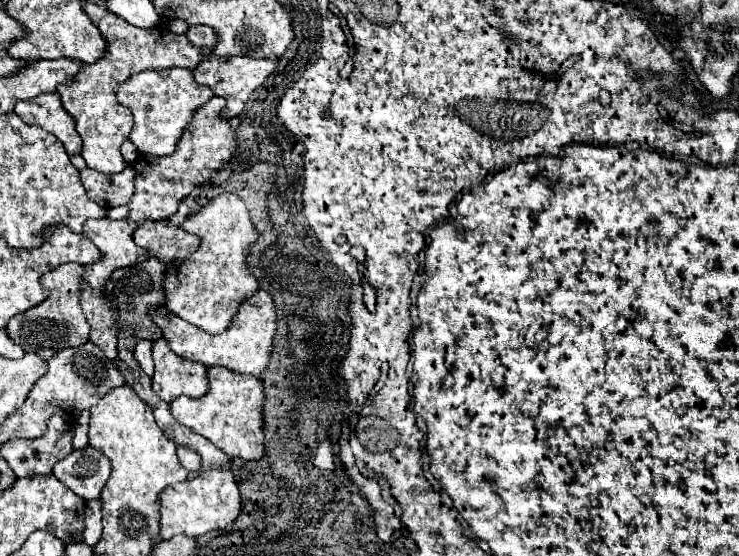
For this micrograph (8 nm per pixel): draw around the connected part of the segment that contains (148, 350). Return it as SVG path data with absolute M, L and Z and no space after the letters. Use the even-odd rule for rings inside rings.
M140 340L138 344L136 344L136 350L134 350L134 356L136 356L136 360L140 362L140 366L142 366L142 370L148 374L148 376L152 376L152 372L154 372L154 364L152 364L152 340Z

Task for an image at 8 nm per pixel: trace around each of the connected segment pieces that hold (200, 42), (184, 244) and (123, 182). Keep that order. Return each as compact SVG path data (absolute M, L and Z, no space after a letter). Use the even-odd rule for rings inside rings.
M190 26L186 36L190 43L198 47L208 47L213 50L216 43L217 32L210 26Z
M166 220L138 224L134 242L148 252L154 252L164 262L184 260L200 246L198 236L182 230L180 226L168 226Z
M126 166L126 170L118 174L102 174L92 168L80 170L80 178L84 188L88 190L90 200L98 206L110 210L114 206L122 206L130 202L134 196L134 168Z

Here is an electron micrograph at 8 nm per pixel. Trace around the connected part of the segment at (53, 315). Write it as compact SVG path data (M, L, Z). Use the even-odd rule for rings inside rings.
M62 264L42 276L40 282L50 292L48 298L42 304L14 316L6 326L10 338L18 346L22 346L26 352L36 352L42 360L50 360L58 350L76 348L90 340L90 324L80 308L82 270L82 264Z

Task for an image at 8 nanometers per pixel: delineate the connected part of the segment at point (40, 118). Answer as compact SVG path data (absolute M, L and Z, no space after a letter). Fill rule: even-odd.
M42 94L32 100L18 101L14 112L30 125L37 125L46 131L56 134L62 144L66 146L66 152L70 156L80 154L82 150L82 138L76 132L72 116L66 114L66 110L60 104L58 94Z

